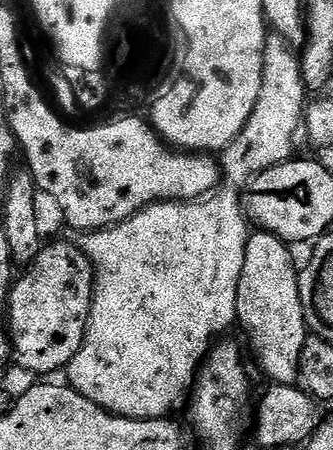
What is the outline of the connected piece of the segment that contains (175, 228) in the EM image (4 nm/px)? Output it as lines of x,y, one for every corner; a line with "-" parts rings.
277,36
267,37
266,51
264,52
264,68
262,69
262,83
260,84
260,96
256,100
256,108
244,124
240,136
232,140
220,154
220,174
224,181
212,194
200,198
196,202
151,202
143,210
122,222
118,226
109,226
107,230
95,230
81,235
76,245
88,256
88,260
94,265
94,299
90,305
90,319
86,325
86,339
76,352
68,367
69,385
79,390
88,400
92,400
97,406
103,406
110,414
119,414
125,418
164,418
171,413
170,409
191,393
197,379
198,371
202,369
207,354
212,347
223,337
222,334
230,325
234,326
238,321
237,316
237,285
240,284
240,276
244,270
245,248
252,233
251,223
248,221
244,209
243,190
249,187
250,182
268,168
278,166
282,162
291,161
294,150
294,137
300,134
304,126
304,115
308,105
308,87
302,79
302,64
299,55
289,46
283,38

